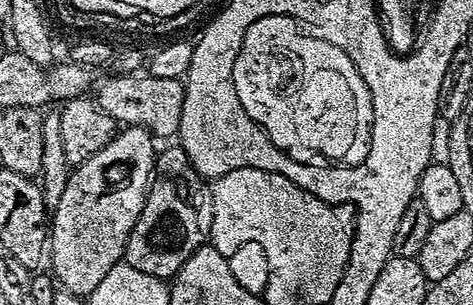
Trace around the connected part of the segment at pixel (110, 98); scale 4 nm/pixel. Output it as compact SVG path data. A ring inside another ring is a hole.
M149 74L117 75L97 85L96 102L100 110L104 110L104 114L111 116L119 125L146 128L155 138L173 137L180 126L184 110L185 83L181 79L158 78Z

